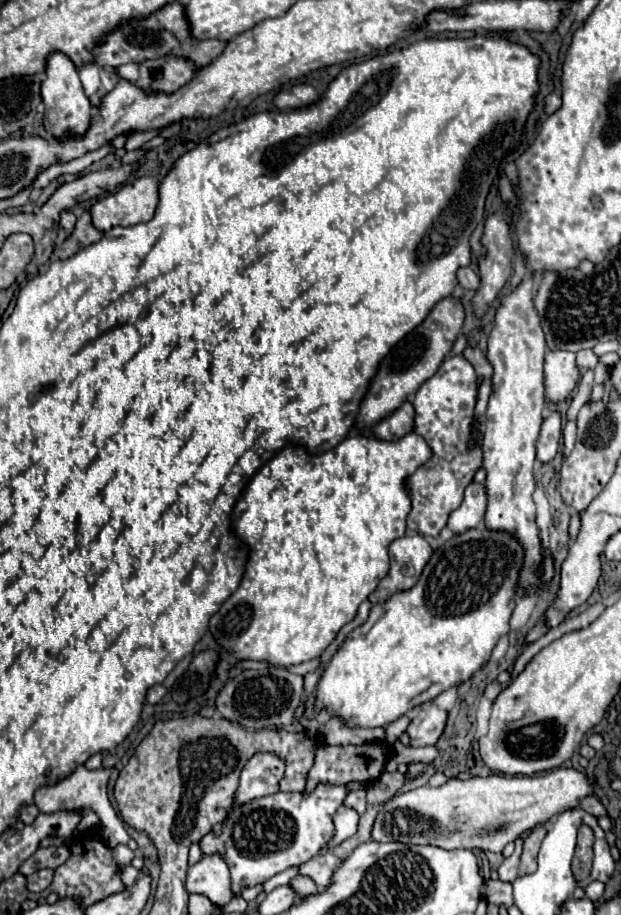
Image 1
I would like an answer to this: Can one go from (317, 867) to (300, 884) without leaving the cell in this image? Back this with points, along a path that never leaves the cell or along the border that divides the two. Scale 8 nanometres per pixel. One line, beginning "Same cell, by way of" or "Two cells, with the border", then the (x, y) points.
Two cells, with the border (297, 875), (307, 876), (309, 879), (312, 879), (314, 881), (314, 884), (316, 884), (316, 886), (319, 889)

